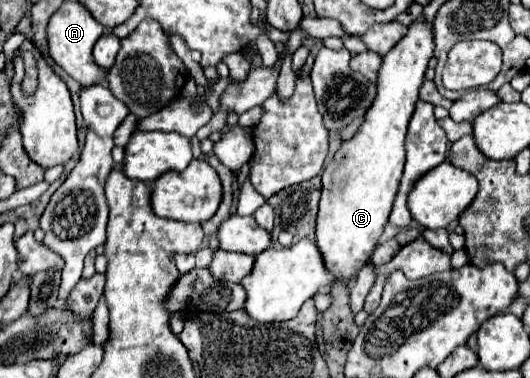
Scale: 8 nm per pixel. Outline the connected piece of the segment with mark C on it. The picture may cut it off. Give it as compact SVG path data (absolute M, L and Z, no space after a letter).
M418 18L410 28L408 34L384 56L382 68L378 72L378 94L372 102L372 106L366 112L366 118L358 132L340 144L336 150L334 158L324 166L322 172L322 198L320 198L320 210L316 218L316 246L322 254L324 266L328 272L334 276L336 282L344 282L346 286L356 280L360 270L372 262L372 254L380 242L380 236L384 232L384 226L388 224L398 186L402 180L404 172L404 160L406 160L406 132L408 132L408 122L412 118L414 106L418 102L418 90L424 82L424 72L428 66L428 60L432 58L434 52L434 40L432 40L432 28L430 22L424 22Z

